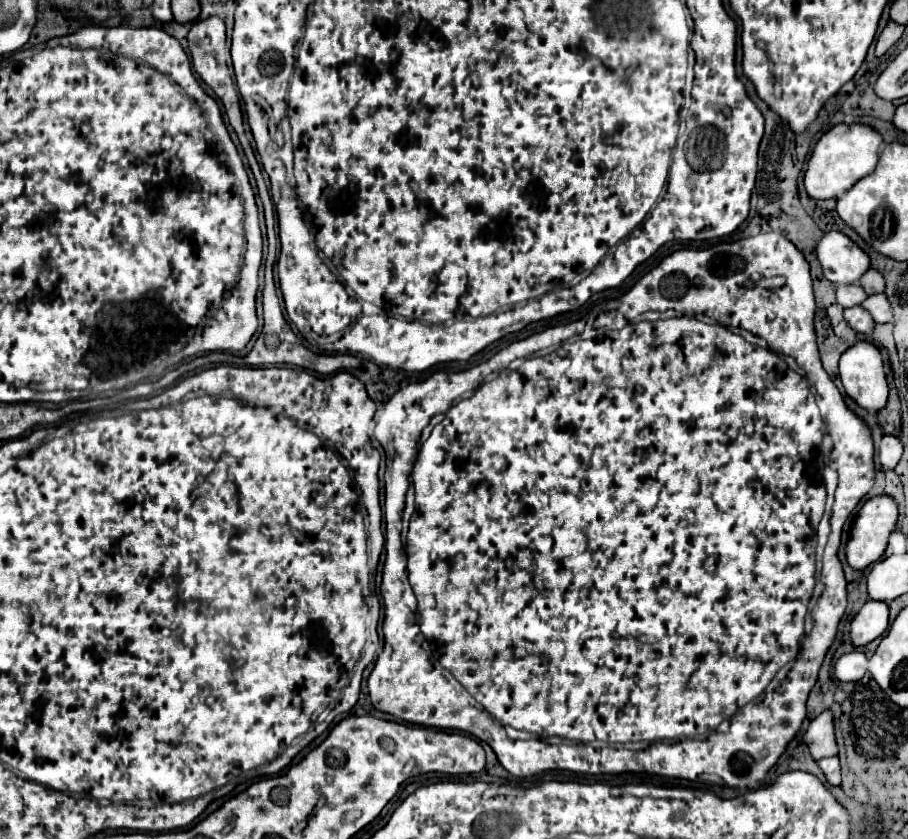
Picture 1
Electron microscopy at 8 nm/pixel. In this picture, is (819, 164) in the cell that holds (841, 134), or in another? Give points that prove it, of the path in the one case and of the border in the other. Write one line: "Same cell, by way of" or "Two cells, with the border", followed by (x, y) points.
Same cell, by way of (831, 150)

